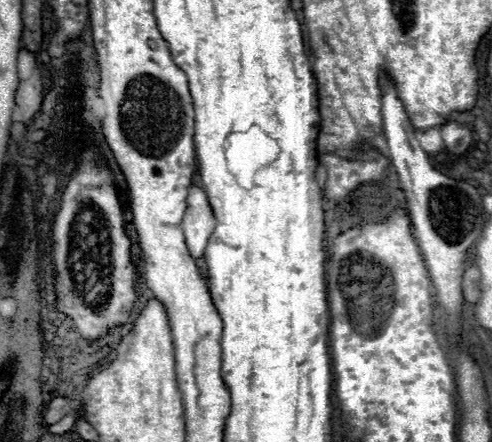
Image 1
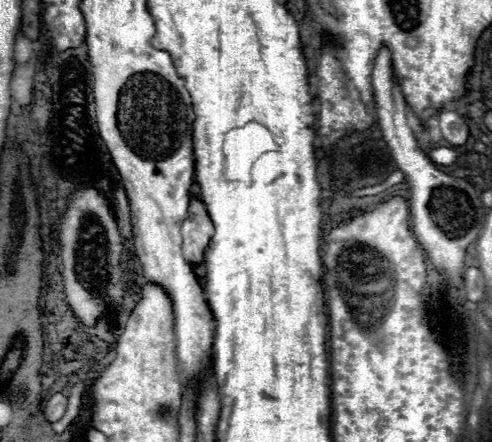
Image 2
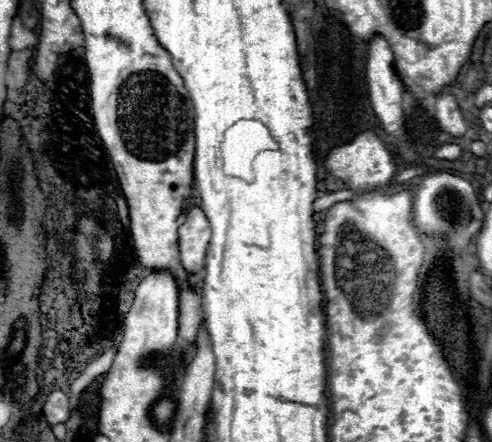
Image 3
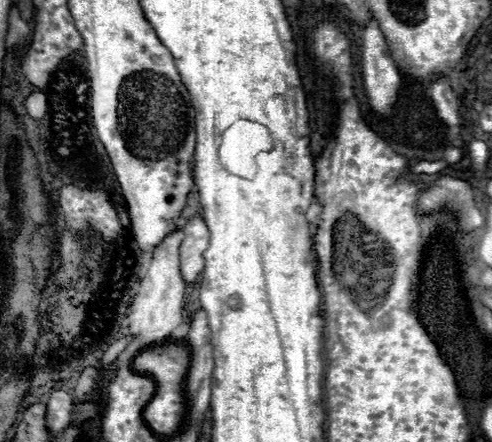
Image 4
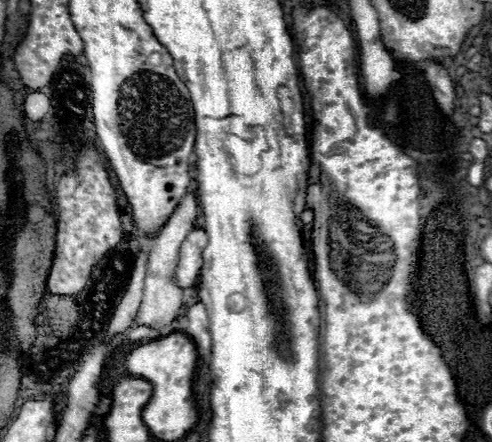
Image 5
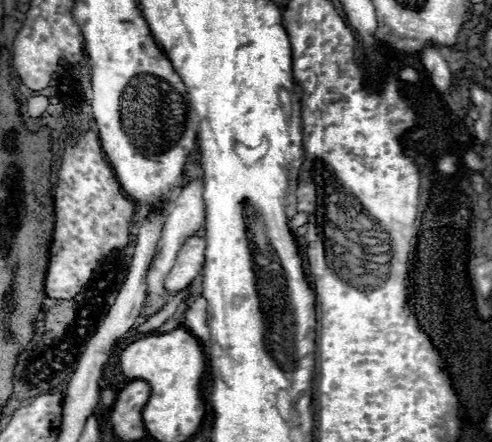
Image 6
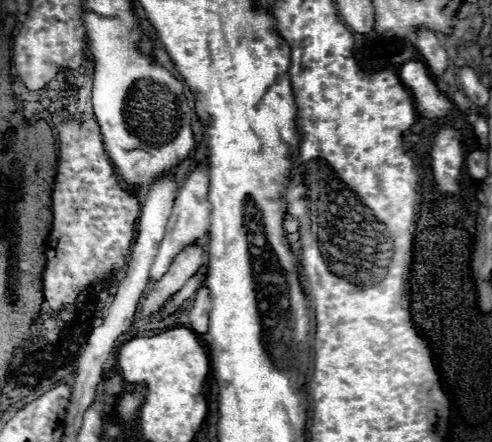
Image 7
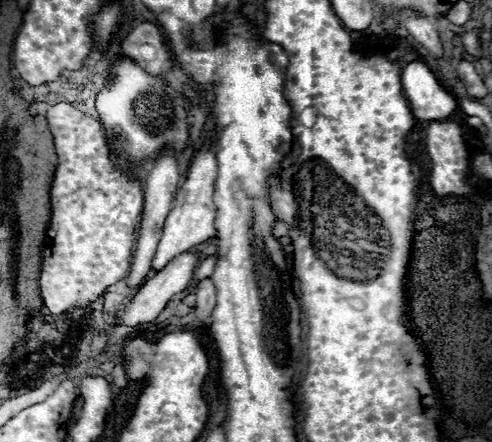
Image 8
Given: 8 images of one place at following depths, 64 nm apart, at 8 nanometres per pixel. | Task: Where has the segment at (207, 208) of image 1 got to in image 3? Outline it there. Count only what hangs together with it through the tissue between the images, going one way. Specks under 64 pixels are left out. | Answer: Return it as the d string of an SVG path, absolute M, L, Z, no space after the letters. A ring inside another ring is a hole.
M192 206L186 212L186 220L178 230L180 234L180 260L188 274L196 274L204 268L204 256L210 242L210 222L200 206Z

